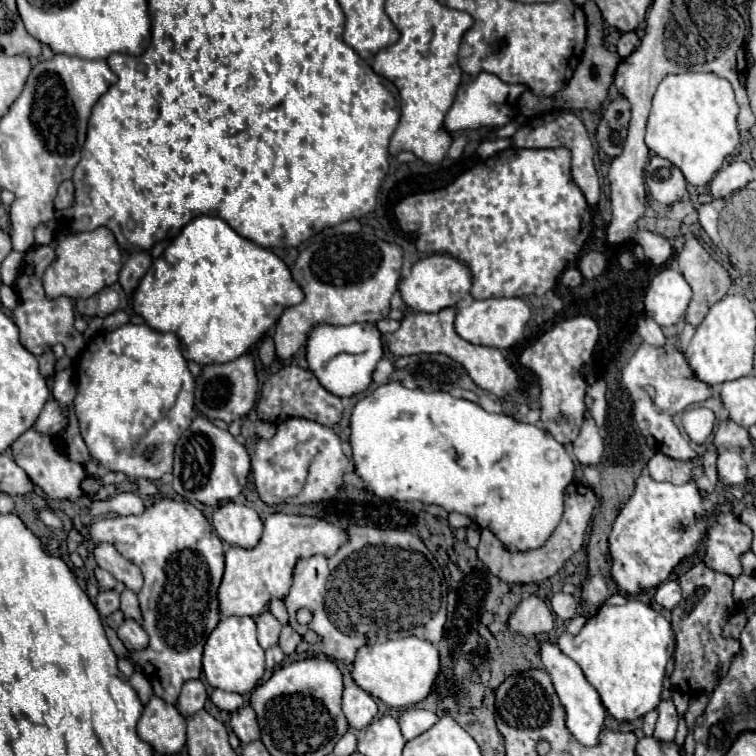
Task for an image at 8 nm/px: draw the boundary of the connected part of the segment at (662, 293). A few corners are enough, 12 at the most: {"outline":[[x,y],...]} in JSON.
{"outline":[[672,268],[658,272],[644,298],[660,326],[684,318],[692,290]]}

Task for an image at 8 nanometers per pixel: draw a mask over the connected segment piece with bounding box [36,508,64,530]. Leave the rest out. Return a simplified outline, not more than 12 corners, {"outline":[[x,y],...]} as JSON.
{"outline":[[44,508],[36,510],[38,518],[54,530],[64,530],[62,520]]}

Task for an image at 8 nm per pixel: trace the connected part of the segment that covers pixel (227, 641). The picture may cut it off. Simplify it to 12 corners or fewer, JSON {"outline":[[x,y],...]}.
{"outline":[[250,616],[222,618],[204,646],[212,688],[246,694],[264,674]]}

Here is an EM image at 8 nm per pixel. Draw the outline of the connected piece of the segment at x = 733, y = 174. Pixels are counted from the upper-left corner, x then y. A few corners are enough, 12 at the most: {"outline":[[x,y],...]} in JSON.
{"outline":[[742,160],[730,162],[712,178],[712,198],[744,188],[752,168]]}

